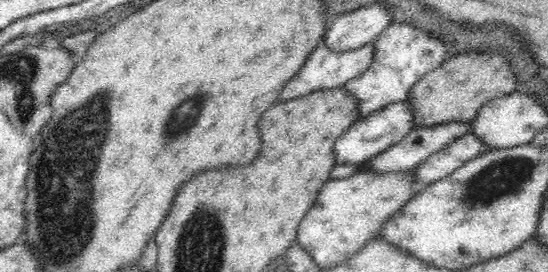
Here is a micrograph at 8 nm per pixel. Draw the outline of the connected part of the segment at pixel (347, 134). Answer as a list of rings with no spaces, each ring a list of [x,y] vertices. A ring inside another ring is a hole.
[[[406,99],[372,112],[368,117],[356,120],[334,142],[333,154],[336,156],[336,162],[341,165],[356,165],[368,161],[381,151],[386,151],[414,129],[413,117],[413,105]]]

